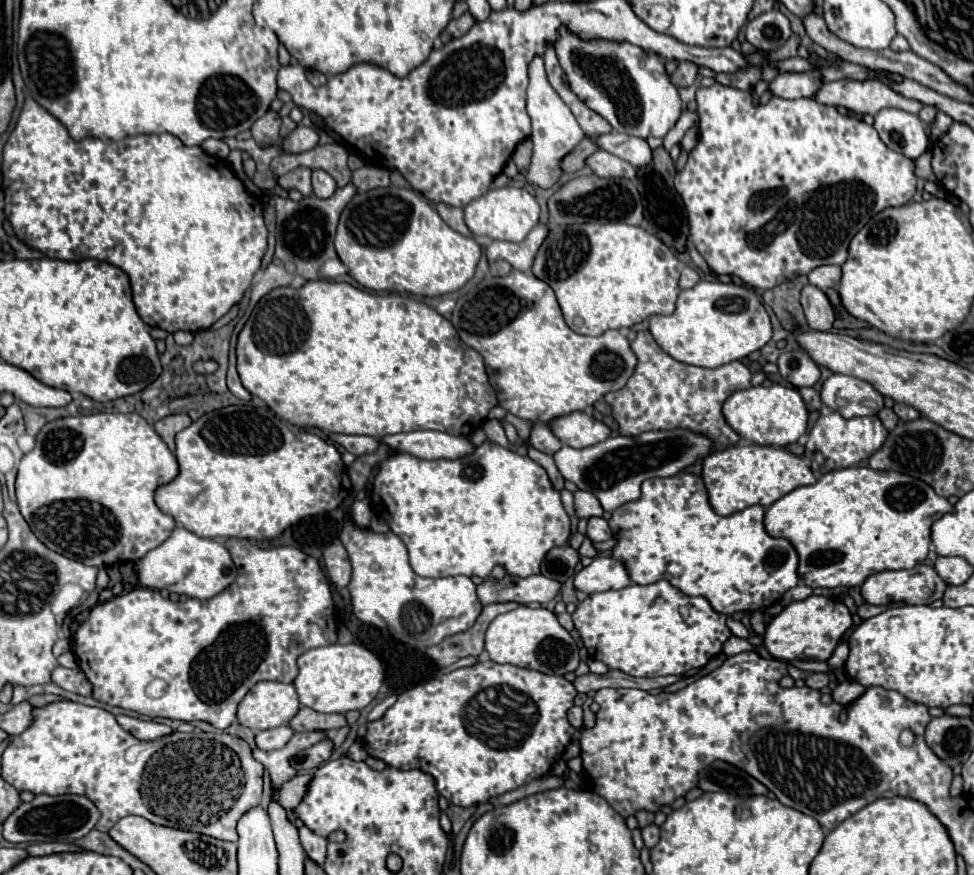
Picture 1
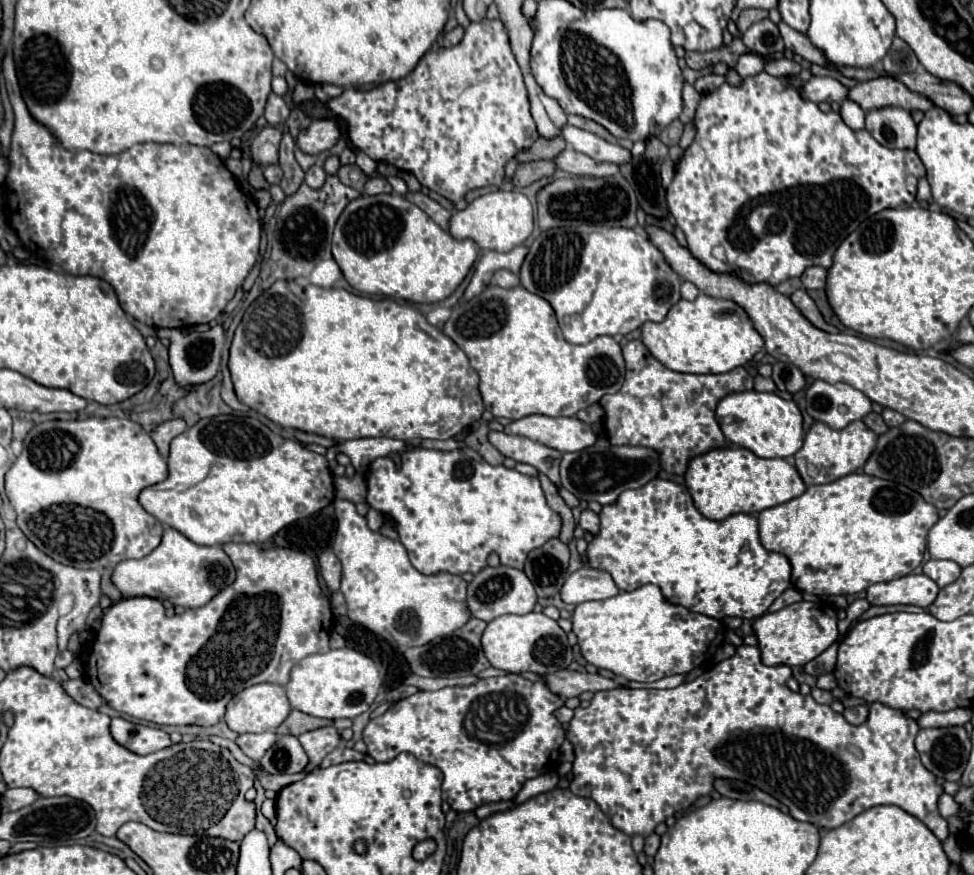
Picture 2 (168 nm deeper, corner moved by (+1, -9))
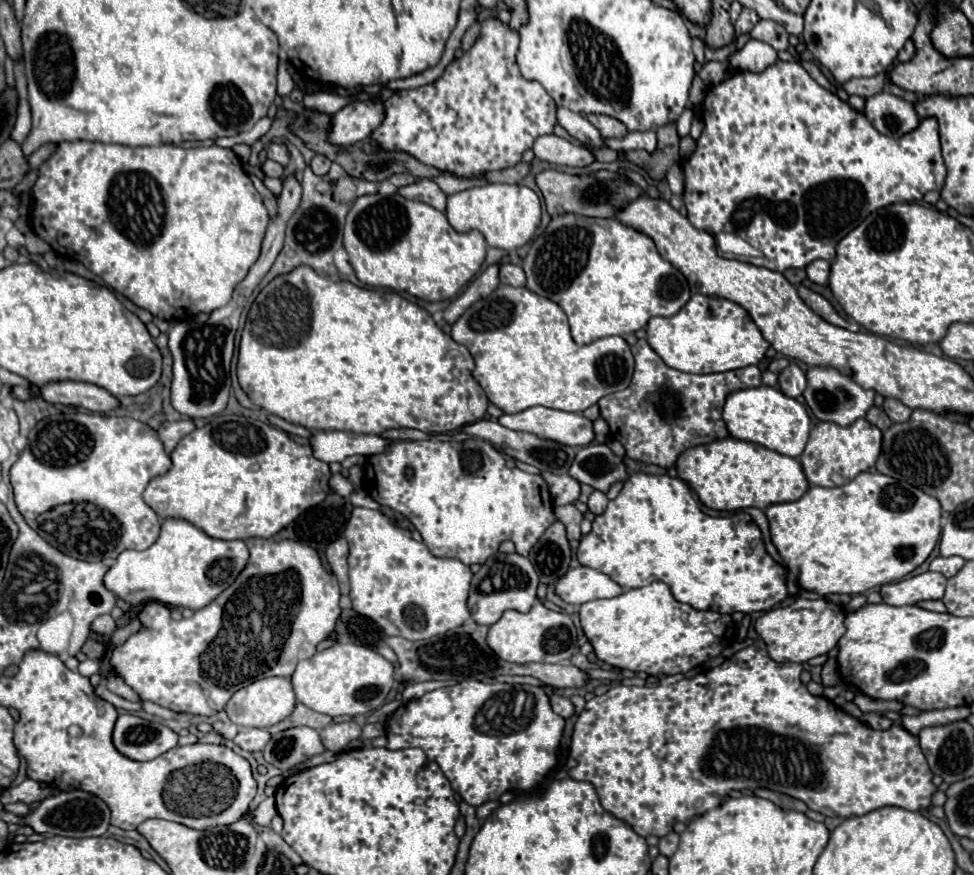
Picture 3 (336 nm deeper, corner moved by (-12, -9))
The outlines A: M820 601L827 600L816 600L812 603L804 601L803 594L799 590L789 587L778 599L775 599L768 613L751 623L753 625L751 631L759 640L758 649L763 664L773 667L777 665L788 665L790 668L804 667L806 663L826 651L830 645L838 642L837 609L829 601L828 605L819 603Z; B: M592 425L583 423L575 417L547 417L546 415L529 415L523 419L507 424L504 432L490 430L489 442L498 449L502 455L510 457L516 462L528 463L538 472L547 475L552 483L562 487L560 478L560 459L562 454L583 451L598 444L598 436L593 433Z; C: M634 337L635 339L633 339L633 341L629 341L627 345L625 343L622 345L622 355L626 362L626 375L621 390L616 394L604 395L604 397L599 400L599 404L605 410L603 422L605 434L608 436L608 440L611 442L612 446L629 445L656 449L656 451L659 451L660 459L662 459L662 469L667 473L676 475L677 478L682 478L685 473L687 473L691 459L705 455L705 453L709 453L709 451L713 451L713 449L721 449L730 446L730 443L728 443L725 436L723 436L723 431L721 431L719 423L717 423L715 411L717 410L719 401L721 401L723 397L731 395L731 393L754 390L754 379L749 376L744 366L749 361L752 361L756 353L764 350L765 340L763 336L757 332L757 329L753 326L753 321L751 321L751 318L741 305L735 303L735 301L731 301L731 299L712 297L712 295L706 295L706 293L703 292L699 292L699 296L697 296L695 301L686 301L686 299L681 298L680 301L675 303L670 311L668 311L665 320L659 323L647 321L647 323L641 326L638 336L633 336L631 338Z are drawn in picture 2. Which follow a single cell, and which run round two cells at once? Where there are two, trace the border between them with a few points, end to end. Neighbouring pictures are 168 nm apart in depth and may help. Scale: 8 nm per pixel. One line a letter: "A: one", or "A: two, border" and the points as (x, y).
A: two, border (802, 600), (785, 606), (768, 612)
B: two, border (503, 432), (527, 436), (546, 446), (556, 448), (562, 453)
C: two, border (638, 335), (644, 346), (658, 360), (678, 372), (721, 373), (743, 366)

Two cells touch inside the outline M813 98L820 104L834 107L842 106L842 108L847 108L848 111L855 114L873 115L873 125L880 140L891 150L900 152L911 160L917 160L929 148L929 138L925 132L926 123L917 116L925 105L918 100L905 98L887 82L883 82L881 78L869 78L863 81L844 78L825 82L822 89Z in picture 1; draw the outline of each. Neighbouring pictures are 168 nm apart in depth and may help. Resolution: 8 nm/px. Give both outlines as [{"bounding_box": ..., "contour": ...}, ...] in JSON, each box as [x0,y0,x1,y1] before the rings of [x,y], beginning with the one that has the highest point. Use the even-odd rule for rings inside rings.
[{"bounding_box":[813,78,925,115],"contour":[[[844,78],[825,82],[819,93],[813,96],[820,104],[847,108],[855,114],[876,115],[884,108],[901,108],[918,115],[925,106],[912,98],[905,98],[881,78],[863,81]]]},{"bounding_box":[873,108,929,160],"contour":[[[884,108],[873,115],[880,140],[895,152],[917,160],[929,148],[925,121],[901,108]]]}]

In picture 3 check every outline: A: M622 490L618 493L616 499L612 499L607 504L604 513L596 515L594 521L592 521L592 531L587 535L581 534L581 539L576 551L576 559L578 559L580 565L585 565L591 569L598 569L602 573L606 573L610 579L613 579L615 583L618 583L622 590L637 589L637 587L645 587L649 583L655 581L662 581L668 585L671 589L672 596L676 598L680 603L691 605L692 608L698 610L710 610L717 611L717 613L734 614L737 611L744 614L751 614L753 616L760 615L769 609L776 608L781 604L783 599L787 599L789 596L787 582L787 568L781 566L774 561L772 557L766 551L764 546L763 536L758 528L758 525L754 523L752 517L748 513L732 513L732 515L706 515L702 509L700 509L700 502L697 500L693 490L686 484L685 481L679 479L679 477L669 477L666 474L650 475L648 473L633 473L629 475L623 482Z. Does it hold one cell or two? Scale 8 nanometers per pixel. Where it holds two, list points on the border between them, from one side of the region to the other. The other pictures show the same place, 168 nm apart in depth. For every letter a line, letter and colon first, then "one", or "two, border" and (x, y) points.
A: one

